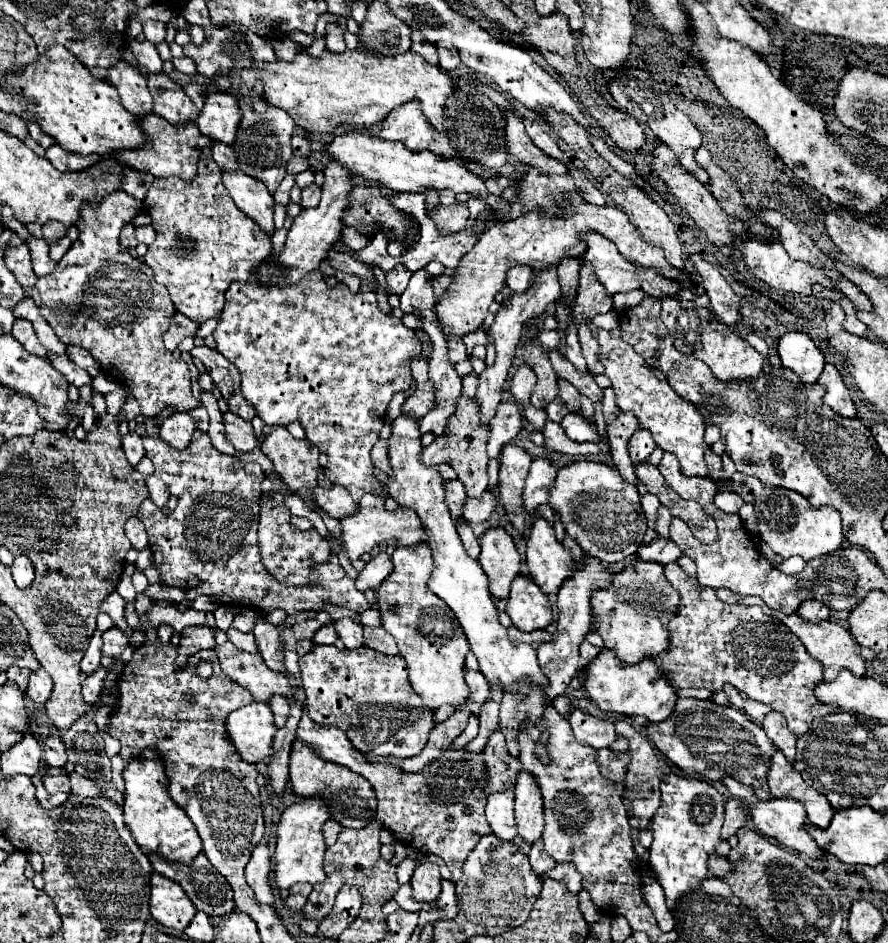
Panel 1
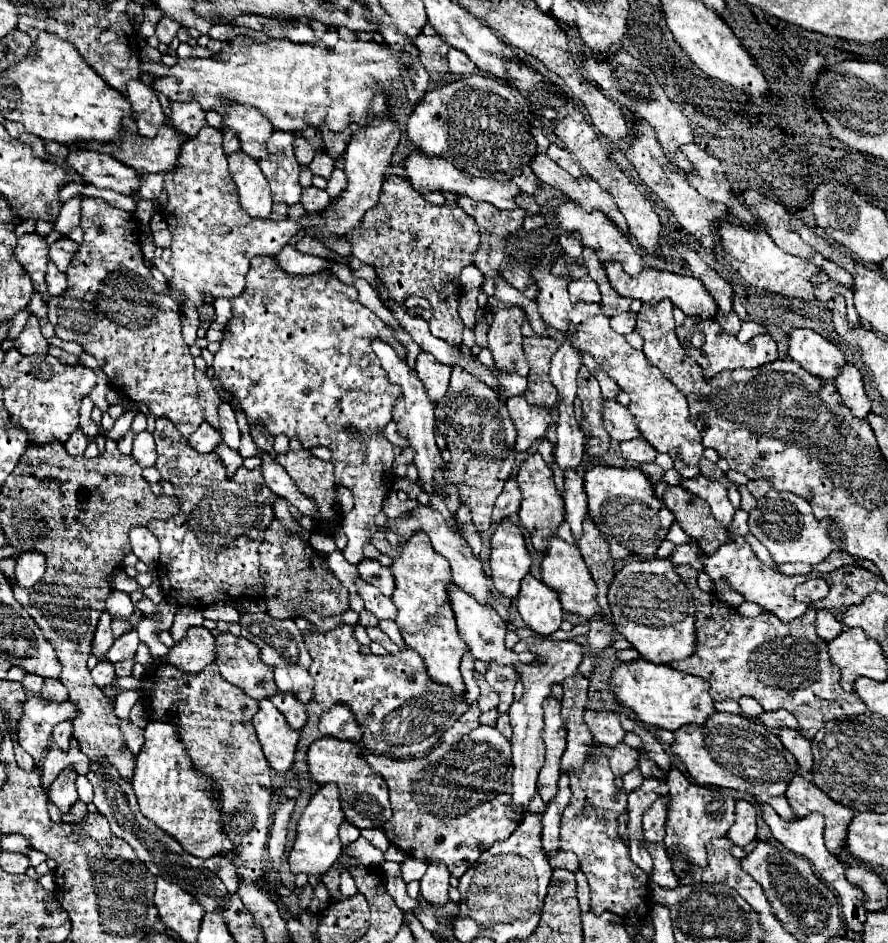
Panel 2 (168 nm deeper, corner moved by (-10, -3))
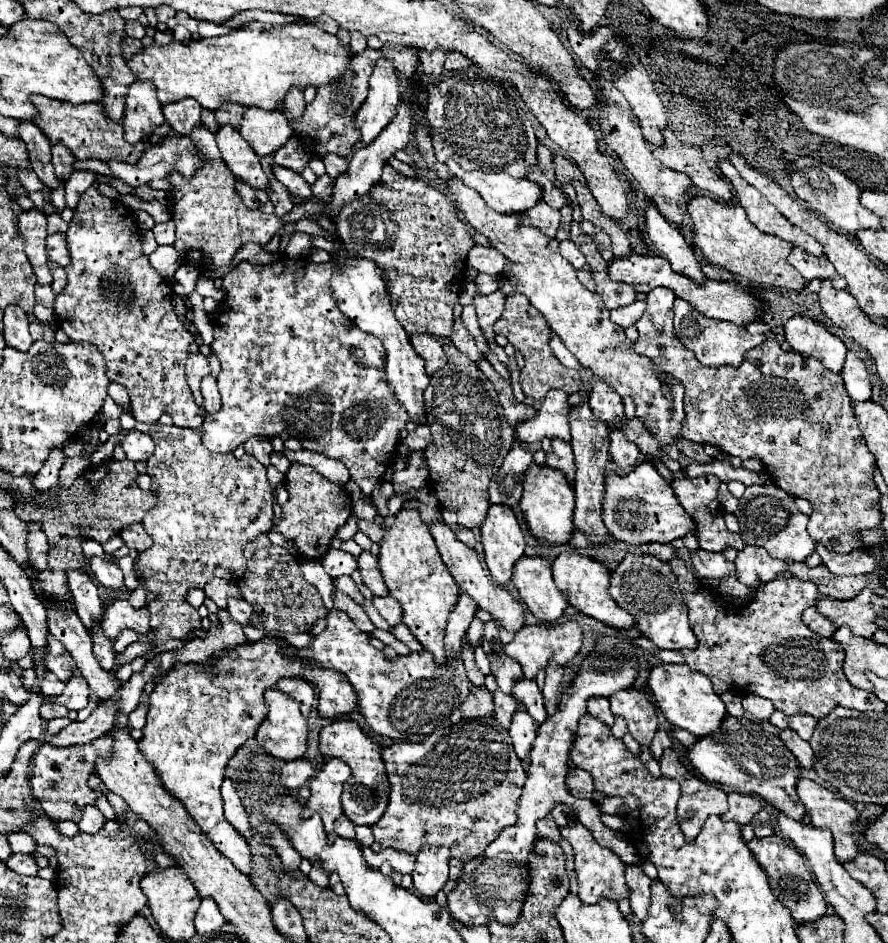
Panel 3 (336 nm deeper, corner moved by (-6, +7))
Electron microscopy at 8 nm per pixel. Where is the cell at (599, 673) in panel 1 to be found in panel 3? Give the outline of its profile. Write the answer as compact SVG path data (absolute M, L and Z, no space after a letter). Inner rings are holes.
M685 664L653 666L649 670L647 686L649 686L649 692L653 694L653 698L657 700L657 706L663 712L663 716L667 718L667 722L677 728L689 730L695 736L707 736L707 734L715 732L715 728L719 728L721 720L727 716L725 704L715 694L711 680L705 674L691 672L691 668Z

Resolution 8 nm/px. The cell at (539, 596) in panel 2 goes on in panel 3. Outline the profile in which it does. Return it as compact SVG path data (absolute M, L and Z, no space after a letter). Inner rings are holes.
M523 556L515 564L513 584L523 604L541 622L555 622L567 608L567 598L555 586L551 564L545 558Z

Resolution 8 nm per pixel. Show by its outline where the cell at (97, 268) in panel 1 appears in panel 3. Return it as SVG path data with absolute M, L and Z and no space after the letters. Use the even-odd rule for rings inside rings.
M95 186L81 194L79 206L67 230L71 264L65 268L67 286L55 296L57 324L71 340L91 342L99 348L105 358L109 380L127 388L137 420L151 424L159 420L163 412L167 412L177 426L197 428L203 422L203 410L199 410L193 402L193 394L185 378L185 360L189 358L189 348L195 338L179 322L171 302L173 292L141 252L139 236L141 234L133 210L127 210L123 204L103 196Z

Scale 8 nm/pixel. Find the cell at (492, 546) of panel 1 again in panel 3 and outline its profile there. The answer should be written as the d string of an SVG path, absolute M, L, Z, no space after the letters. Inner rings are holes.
M493 504L489 508L481 526L481 542L491 576L505 586L513 576L515 562L523 556L525 550L523 532L509 506Z

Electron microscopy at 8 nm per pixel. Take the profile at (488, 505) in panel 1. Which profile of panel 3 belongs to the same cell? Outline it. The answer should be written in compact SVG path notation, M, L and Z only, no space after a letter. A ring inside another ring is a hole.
M513 444L511 452L503 460L503 466L491 478L489 502L515 506L521 498L521 492L523 492L521 474L529 468L531 462L533 462L531 452L527 452L521 444Z

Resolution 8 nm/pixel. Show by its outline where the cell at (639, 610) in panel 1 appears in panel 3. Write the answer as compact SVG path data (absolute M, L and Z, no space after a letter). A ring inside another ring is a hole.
M629 552L621 564L611 572L611 586L609 592L613 600L629 610L635 618L637 624L635 628L655 642L657 648L661 650L681 650L689 648L693 650L697 646L697 638L689 626L689 610L683 602L683 592L677 586L677 576L671 570L669 562L663 562L651 554L637 554Z

